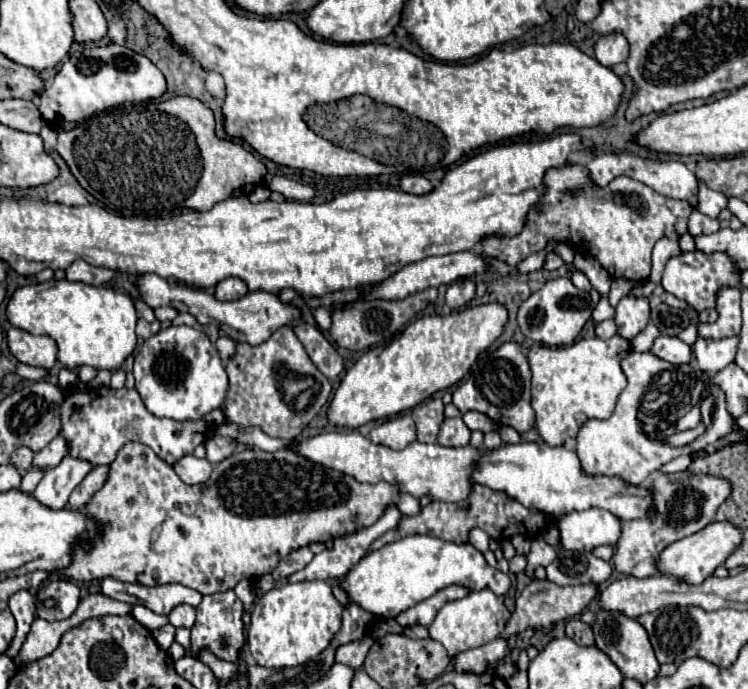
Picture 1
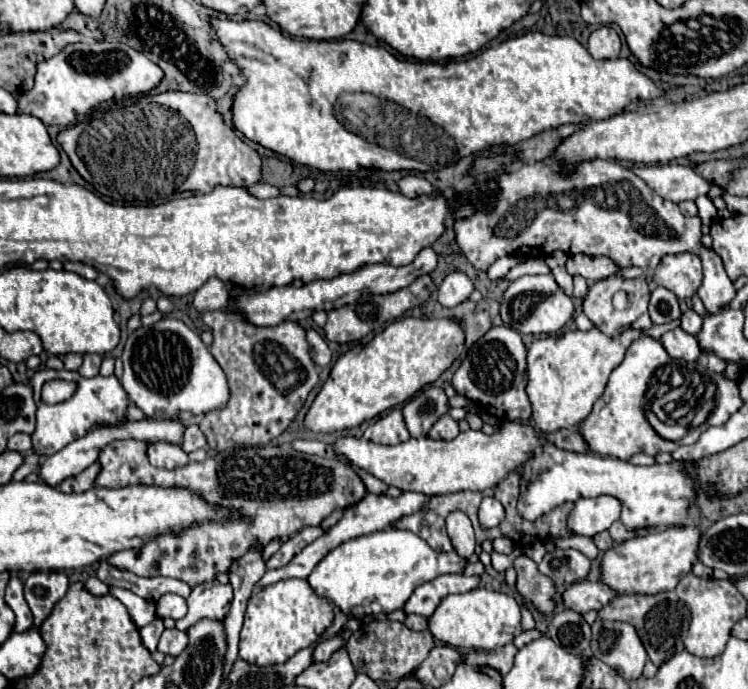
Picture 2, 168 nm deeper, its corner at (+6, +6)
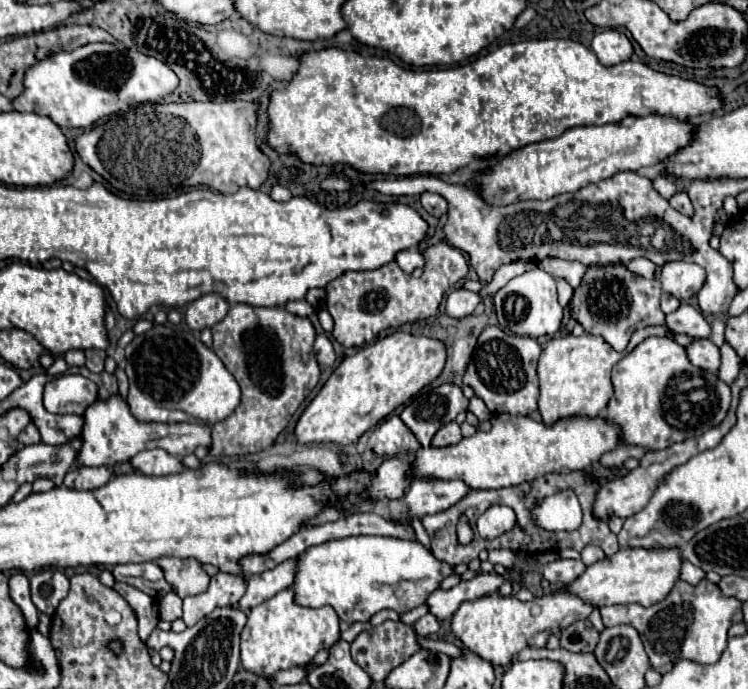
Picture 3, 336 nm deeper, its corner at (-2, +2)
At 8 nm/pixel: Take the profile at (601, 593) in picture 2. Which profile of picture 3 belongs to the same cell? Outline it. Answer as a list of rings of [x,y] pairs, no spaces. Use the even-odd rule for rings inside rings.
[[[493,593],[479,597],[475,601],[461,603],[461,607],[453,613],[451,629],[469,651],[477,653],[491,665],[507,667],[521,649],[545,647],[549,635],[565,629],[569,623],[577,619],[589,617],[591,611],[593,611],[591,605],[583,603],[579,597],[571,593],[543,595],[535,597],[533,601],[519,601],[515,597],[501,597]]]

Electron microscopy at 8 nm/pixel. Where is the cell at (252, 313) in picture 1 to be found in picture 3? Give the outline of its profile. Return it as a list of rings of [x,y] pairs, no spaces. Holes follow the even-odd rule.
[[[289,301],[287,303],[287,309],[293,315],[301,315],[301,317],[309,317],[313,313],[313,307],[307,301]]]

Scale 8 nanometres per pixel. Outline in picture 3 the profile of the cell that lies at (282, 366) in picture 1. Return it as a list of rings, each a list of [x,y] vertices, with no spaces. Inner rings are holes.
[[[237,303],[229,307],[223,321],[211,327],[211,333],[213,351],[233,373],[243,393],[235,413],[213,425],[211,455],[237,457],[259,453],[277,439],[289,415],[295,413],[303,401],[303,393],[319,381],[319,365],[313,353],[315,327],[309,317],[293,315],[285,311],[285,307],[267,309]]]

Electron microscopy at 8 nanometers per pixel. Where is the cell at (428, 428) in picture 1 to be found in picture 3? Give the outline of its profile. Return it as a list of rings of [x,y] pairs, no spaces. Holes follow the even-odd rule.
[[[443,383],[435,389],[425,389],[417,393],[401,411],[401,421],[413,431],[423,447],[429,447],[431,437],[443,425],[451,423],[461,411],[467,411],[469,399],[463,395],[461,387],[453,383]]]

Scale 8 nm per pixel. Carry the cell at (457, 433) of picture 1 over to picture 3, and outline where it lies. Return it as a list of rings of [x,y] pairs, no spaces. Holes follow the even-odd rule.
[[[451,421],[451,423],[447,423],[445,427],[441,427],[441,429],[435,433],[431,445],[433,445],[433,447],[447,447],[447,445],[459,443],[461,439],[463,439],[463,437],[461,437],[459,425],[457,425],[455,421]]]

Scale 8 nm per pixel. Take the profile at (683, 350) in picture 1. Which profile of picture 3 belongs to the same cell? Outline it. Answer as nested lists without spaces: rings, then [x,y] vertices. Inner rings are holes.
[[[695,339],[689,347],[687,347],[687,355],[689,361],[705,371],[717,373],[719,365],[721,365],[721,355],[719,355],[719,347],[713,345],[709,339]]]

